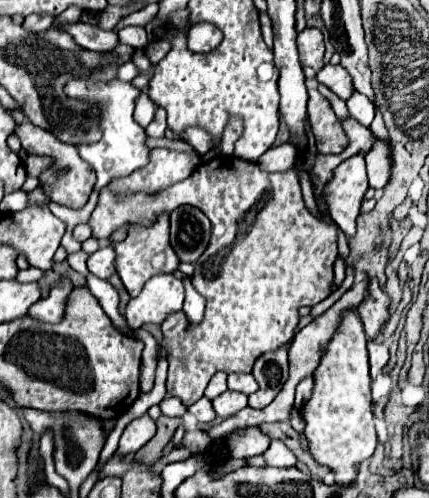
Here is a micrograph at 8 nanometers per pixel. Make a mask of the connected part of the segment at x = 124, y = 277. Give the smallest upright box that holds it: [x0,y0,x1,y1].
[111,214,179,298]

